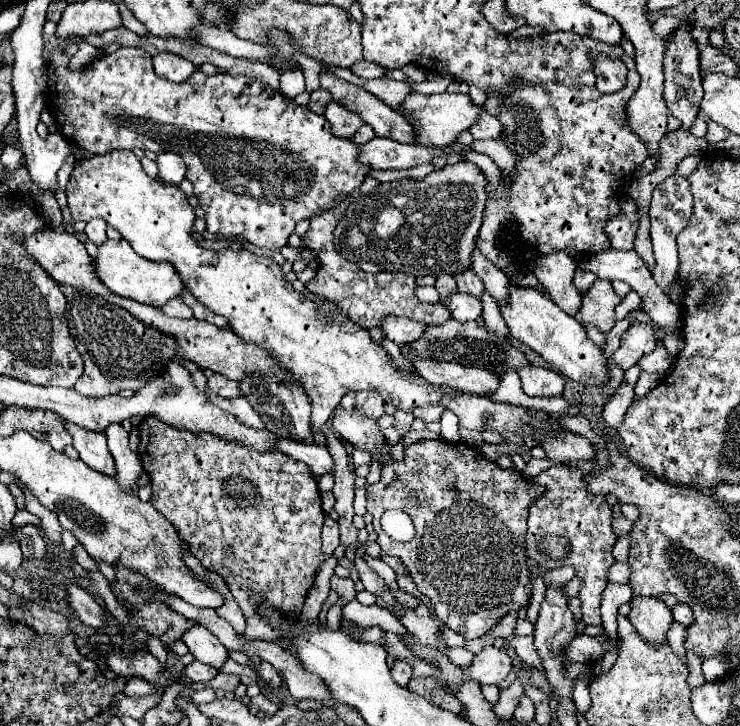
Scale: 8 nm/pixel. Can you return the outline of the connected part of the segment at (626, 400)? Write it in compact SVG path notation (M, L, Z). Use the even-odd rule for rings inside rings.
M625 382L603 408L603 420L609 430L617 430L621 426L623 416L625 416L627 408L631 406L631 402L633 402L633 386L629 386Z

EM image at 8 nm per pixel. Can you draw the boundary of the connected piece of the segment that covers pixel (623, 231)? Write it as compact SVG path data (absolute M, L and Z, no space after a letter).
M639 212L611 216L605 224L605 234L613 250L631 250L639 230Z

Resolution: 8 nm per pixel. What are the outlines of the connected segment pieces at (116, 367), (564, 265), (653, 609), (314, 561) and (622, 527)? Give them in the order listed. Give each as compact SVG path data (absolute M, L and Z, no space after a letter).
M57 286L67 298L67 326L71 330L79 354L83 356L83 376L75 384L75 390L79 394L97 398L105 394L117 394L123 388L139 392L153 376L165 372L169 360L179 360L175 336L169 336L161 330L143 324L125 308L111 304L97 294L71 286Z
M561 250L551 252L543 258L537 258L535 268L533 268L533 274L547 288L549 298L571 316L581 306L581 296L571 282L575 268L577 268L575 260L567 252L561 252Z
M633 594L631 612L627 618L649 644L661 644L669 626L673 624L671 610L655 596Z
M149 416L139 424L139 434L139 456L153 484L153 506L175 526L177 534L189 544L197 560L205 568L217 570L227 582L235 602L247 618L245 636L273 642L269 624L253 612L253 600L249 600L249 596L257 594L259 600L281 608L281 612L289 612L289 616L301 612L307 592L313 586L313 576L325 560L321 552L321 526L325 516L313 472L309 472L304 462L287 458L281 452L255 452L253 448L233 440L229 442L223 436L177 430L155 416Z
M621 504L613 506L612 510L612 528L615 532L615 535L619 538L629 533L629 531L632 529L633 523L622 515Z

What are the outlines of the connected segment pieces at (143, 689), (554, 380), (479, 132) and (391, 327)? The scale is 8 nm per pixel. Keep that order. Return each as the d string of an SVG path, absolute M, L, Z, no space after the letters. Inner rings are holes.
M131 678L127 684L125 684L125 696L149 696L149 694L155 694L157 688L141 678Z
M527 366L519 370L523 392L527 396L561 396L565 388L565 378L559 372L553 372L549 368L539 366Z
M485 114L485 116L481 116L481 120L469 132L477 140L487 140L487 138L499 138L503 128L501 128L501 122L495 116Z
M397 316L385 318L385 324L381 324L381 328L383 328L385 336L399 346L419 340L427 330L427 326L421 322L415 322L409 318L397 318Z

